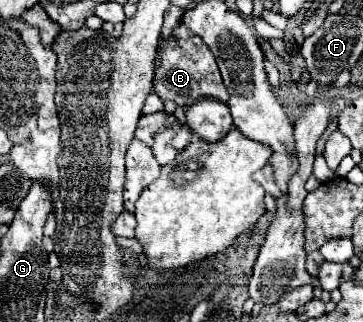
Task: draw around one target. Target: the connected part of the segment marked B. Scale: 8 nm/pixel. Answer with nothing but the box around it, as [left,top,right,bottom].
[154,26,228,108]

